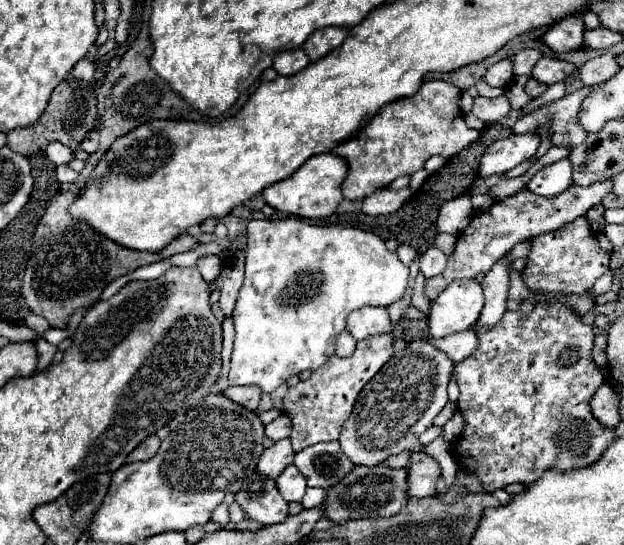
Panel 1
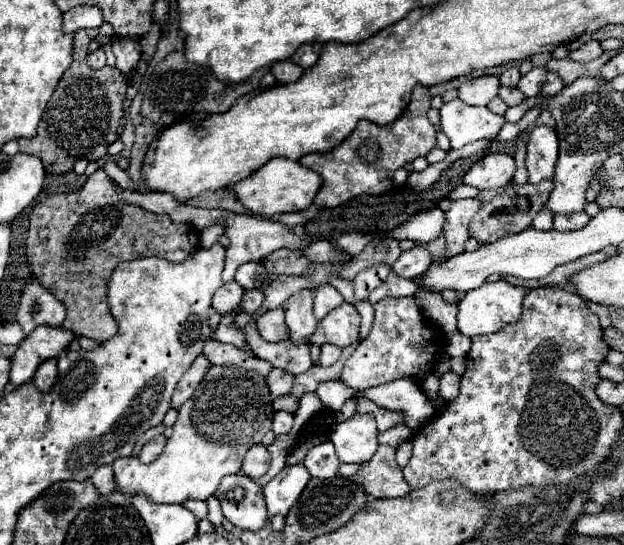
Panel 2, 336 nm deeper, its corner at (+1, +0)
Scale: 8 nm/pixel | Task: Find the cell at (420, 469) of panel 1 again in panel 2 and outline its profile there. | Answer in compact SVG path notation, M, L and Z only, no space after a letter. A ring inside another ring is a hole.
M379 445L377 453L361 465L351 481L361 485L367 495L377 499L403 497L411 491L395 461L395 449L389 445Z

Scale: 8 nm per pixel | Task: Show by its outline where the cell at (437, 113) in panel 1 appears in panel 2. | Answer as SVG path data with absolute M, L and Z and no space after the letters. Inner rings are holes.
M417 85L411 95L411 103L403 111L403 115L389 125L375 125L369 121L361 121L355 131L333 151L327 153L311 153L299 159L303 167L313 169L321 175L323 185L313 199L315 207L339 207L357 195L381 195L389 191L389 181L393 173L411 163L417 157L425 157L435 147L435 127L427 119L427 111L431 107L431 95L427 87Z

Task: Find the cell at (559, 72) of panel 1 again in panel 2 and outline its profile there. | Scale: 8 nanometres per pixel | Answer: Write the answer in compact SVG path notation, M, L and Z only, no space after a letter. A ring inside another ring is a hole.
M533 67L527 75L523 75L517 83L517 89L525 95L525 97L535 97L541 91L543 85L543 75L547 75L547 71L543 67Z

